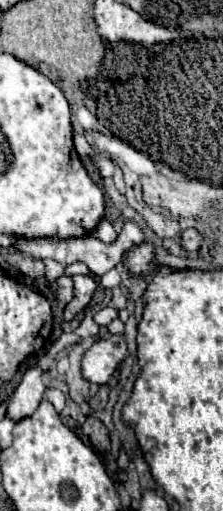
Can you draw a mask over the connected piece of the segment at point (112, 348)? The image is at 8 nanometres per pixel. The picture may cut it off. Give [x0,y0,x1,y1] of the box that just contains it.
[82,340,126,384]

